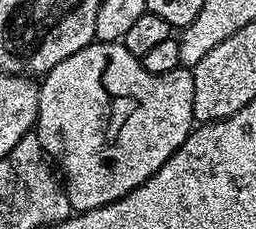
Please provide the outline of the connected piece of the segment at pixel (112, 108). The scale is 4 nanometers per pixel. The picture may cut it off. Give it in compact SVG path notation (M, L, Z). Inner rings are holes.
M121 42L89 43L87 48L67 56L39 82L39 108L35 133L46 155L63 175L65 195L74 211L94 210L119 200L157 172L194 129L193 71L178 68L170 74L152 74Z

